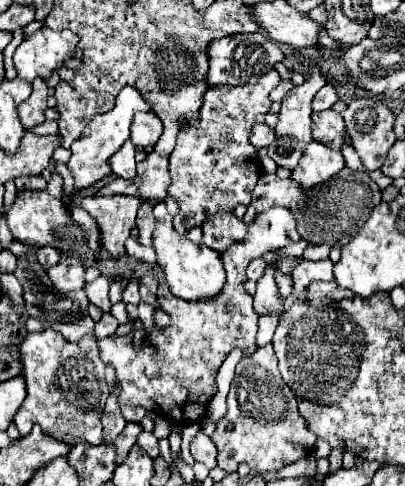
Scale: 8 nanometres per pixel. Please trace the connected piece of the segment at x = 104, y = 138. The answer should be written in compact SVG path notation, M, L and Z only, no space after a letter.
M124 87L120 91L120 95L116 97L116 105L114 109L110 109L108 113L104 115L94 115L92 123L84 129L84 133L80 135L80 139L76 139L70 147L72 155L66 163L66 167L72 171L72 177L74 177L74 191L72 191L72 197L94 185L96 181L112 175L112 169L108 165L108 159L122 147L122 143L130 137L130 123L132 123L132 117L136 111L152 111L148 107L148 103L144 101L144 97L134 89L134 87Z

